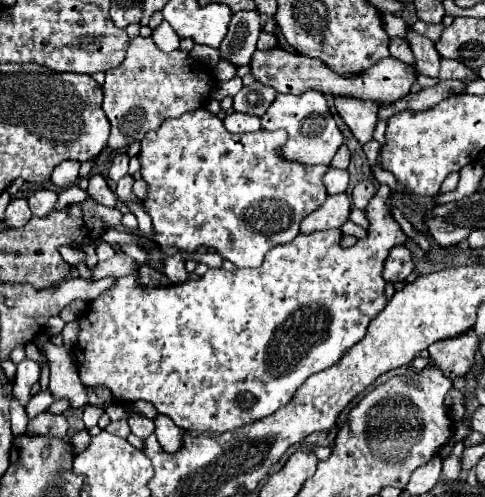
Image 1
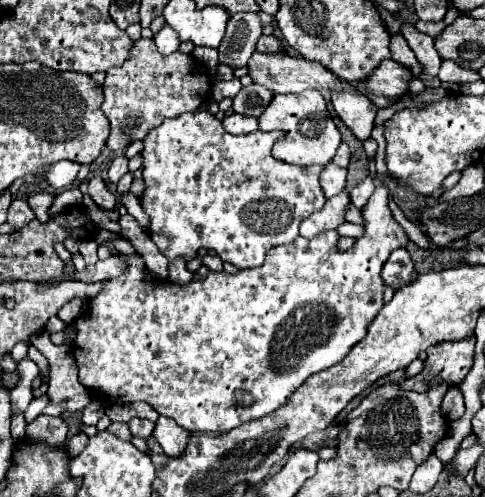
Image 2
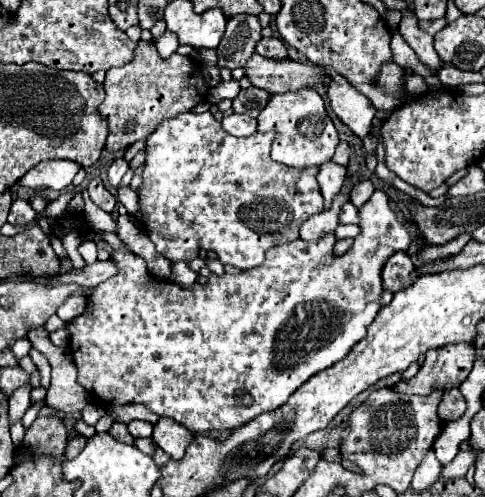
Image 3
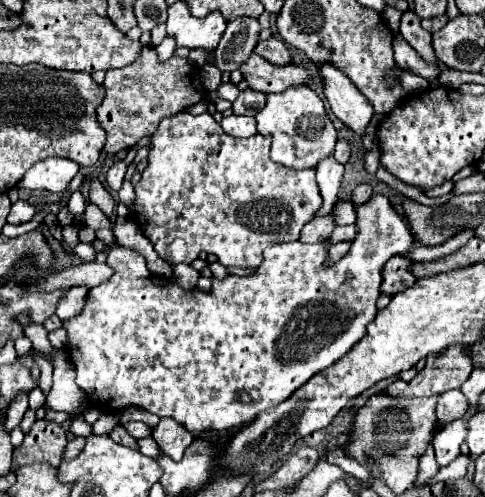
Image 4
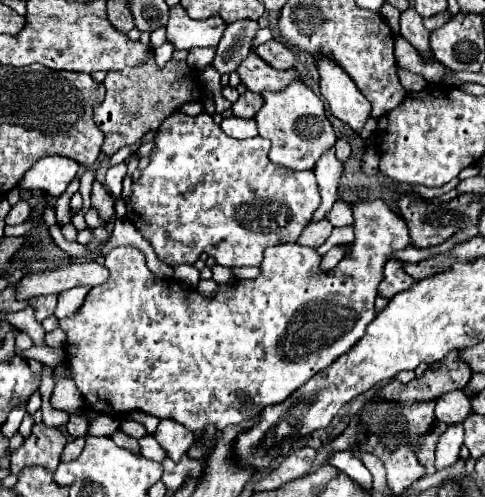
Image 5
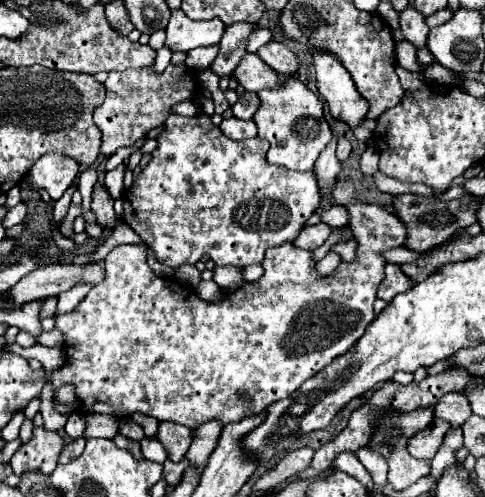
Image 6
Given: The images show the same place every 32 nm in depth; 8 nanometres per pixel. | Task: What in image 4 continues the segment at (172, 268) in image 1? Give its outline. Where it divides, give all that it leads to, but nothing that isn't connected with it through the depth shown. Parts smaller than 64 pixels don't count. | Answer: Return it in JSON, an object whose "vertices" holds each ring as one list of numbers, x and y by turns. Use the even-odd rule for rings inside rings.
{"vertices":[[176,264,176,266,174,266,176,284,182,286,182,288,194,288,198,276,200,276,200,274,198,274,190,264]]}

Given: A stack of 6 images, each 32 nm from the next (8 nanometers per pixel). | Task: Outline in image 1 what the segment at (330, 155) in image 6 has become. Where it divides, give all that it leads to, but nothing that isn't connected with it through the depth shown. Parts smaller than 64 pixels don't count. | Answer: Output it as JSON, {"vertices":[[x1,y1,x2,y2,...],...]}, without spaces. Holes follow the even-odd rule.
{"vertices":[[330,168,330,170,326,172,326,176,324,176,324,184,326,184,328,194,346,192,348,182,350,182,350,174,348,174,346,170,336,170,336,168]]}

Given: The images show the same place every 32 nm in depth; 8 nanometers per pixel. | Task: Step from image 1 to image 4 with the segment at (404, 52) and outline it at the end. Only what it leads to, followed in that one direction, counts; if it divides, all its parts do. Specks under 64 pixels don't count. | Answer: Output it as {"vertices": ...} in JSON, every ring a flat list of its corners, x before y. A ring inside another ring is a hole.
{"vertices":[[394,34,394,42,392,42,392,48,394,48,394,60,400,68,412,72,412,74,418,74,422,78,428,78,428,80,434,80,438,78,440,70,442,70,442,64,438,66,430,66,426,64,418,54,416,50,412,50,406,40,400,36,400,34]]}

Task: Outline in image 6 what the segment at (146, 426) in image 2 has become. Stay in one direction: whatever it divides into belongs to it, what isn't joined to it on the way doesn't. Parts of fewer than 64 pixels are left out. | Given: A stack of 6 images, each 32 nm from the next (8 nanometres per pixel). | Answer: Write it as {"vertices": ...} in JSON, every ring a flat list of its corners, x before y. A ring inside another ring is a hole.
{"vertices":[[122,420,120,422,120,434,124,434,126,438,132,438,132,440,142,440,144,438,144,430,140,424,136,424,134,420]]}

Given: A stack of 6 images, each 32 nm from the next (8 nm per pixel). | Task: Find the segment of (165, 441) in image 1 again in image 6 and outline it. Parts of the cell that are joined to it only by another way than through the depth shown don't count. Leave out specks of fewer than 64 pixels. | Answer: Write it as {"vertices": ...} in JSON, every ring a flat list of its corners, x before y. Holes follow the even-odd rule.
{"vertices":[[160,422,156,440,166,448,168,458,182,460,192,444,192,430,176,424,176,422]]}

